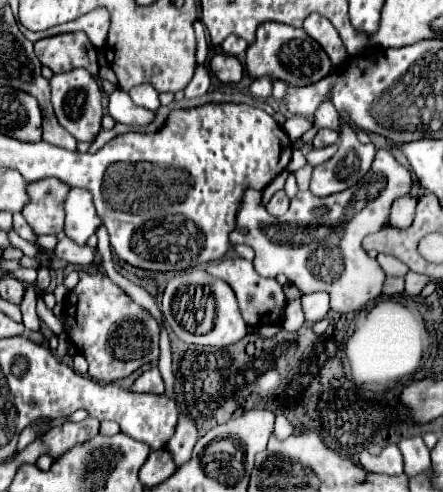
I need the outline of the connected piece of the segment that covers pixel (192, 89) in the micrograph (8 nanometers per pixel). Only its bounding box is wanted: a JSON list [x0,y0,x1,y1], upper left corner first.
[184,65,210,99]

